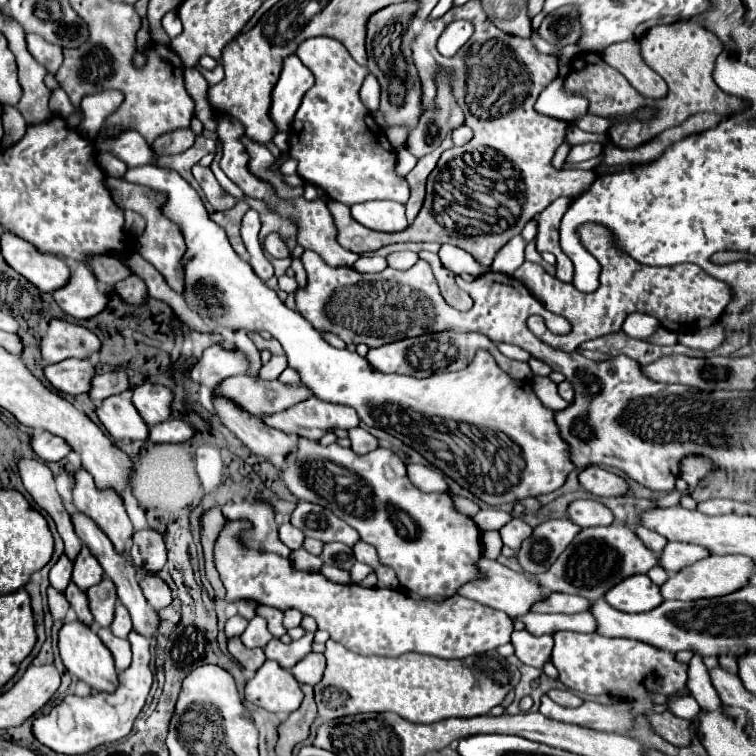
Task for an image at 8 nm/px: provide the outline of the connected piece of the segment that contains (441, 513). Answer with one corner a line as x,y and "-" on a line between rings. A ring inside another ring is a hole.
299,437
297,451
291,453
281,469
281,477
289,491
309,503
323,505
331,509
347,525
355,527
361,539
373,545
379,553
383,565
391,567
397,573
397,579
403,587
411,589
419,597
451,597
469,581
483,579
483,571
477,567
481,553
481,531
471,517
459,513
453,507
453,501
447,493
423,493
409,479
405,463
391,449
375,449
367,455
355,455
351,449
329,445
321,447
315,441

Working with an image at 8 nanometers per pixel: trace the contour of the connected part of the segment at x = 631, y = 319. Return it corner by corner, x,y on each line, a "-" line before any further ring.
635,312
627,316
622,330
631,337
631,339
649,339
651,335
655,335
655,331
659,329
659,321
655,317
649,317
647,313

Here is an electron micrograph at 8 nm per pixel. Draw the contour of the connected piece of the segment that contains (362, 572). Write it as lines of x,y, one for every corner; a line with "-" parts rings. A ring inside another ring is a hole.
356,562
350,570
351,579
353,579
355,583
360,583
367,575
369,575
369,573
372,572
371,567
368,567
368,565

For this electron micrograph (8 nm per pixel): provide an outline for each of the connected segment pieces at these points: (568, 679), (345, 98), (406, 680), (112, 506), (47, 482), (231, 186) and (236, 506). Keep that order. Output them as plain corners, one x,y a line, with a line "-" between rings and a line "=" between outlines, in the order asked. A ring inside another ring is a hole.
557,631
555,647
551,661
559,671
559,681
575,691
575,693
591,693
591,695
607,695
625,699
631,705
631,715
643,715
651,729
669,741
675,747
687,747
693,739
693,725
681,717
675,717
671,711
653,713
651,695
671,695
685,687
687,683
687,665
675,661
673,653
655,649
641,641
633,639
609,639
599,633
583,635
573,631
=
311,37
303,41
295,53
303,65
307,65
315,77
315,85
305,93
299,111
295,113
295,121
289,131
289,153
297,159
297,175
317,187
321,187
329,199
335,199
345,205
355,205
373,199
391,199
399,203
407,203
409,199
409,185
405,179
397,177
395,167
395,149
385,137
385,133
373,123
369,123
369,111
363,107
359,99
359,89
369,75
367,67
361,67
353,61
349,51
331,37
=
335,641
325,643
327,651
327,669
323,679
315,685
315,703
319,709
319,717
331,721
343,715
357,715
357,713
379,713
379,711
393,711
411,723
437,723
449,717
477,717
487,715
495,705
501,705
505,695
513,691
519,683
519,669
501,657
497,651
489,651
485,655
465,657
465,659
441,659
433,655
419,655
407,653
401,657
363,657
355,655
343,645
=
77,469
73,503
79,513
93,517
99,529
111,539
115,551
125,555
127,541
133,535
133,525
125,513
123,499
115,491
97,491
93,477
85,469
=
21,459
19,471
21,471
21,479
23,479
25,489
31,493
35,503
41,509
45,509
51,515
51,519
55,521
57,531
65,543
65,553
73,561
81,551
81,541
79,541
79,537
75,537
71,517
69,517
69,513
67,513
67,509
65,509
65,505
63,505
63,501
55,489
51,469
39,461
=
219,145
210,168
213,171
213,174
215,175
221,187
226,192
234,196
238,201
242,201
245,199
244,193
241,191
241,189
239,189
239,187
237,187
237,185
229,180
229,178
223,173
223,171
221,171
219,167
219,161
221,160
222,153
222,147
221,145
=
263,499
227,503
223,505
225,519
249,519
253,523
253,531
247,533
241,541
245,547
277,553
289,557
291,549
279,541
279,525
275,521
275,509

